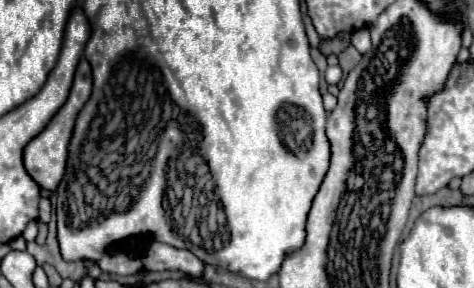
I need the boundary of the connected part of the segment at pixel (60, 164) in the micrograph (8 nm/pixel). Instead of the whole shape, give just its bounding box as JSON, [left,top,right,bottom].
[24,58,92,190]

